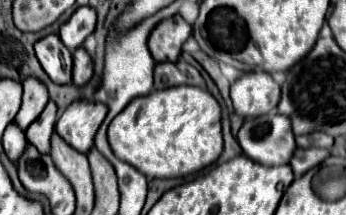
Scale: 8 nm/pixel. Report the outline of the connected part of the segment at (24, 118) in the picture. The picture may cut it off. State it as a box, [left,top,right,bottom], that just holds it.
[16,77,48,129]

